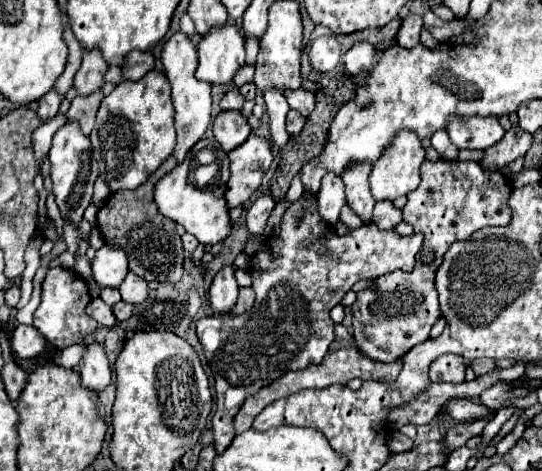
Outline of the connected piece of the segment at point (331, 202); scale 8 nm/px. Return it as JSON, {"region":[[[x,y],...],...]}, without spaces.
{"region":[[[326,174],[322,178],[320,190],[316,194],[318,212],[322,216],[322,220],[326,220],[328,224],[336,224],[338,216],[340,216],[340,208],[346,204],[346,196],[344,196],[344,184],[342,178],[336,174]]]}

